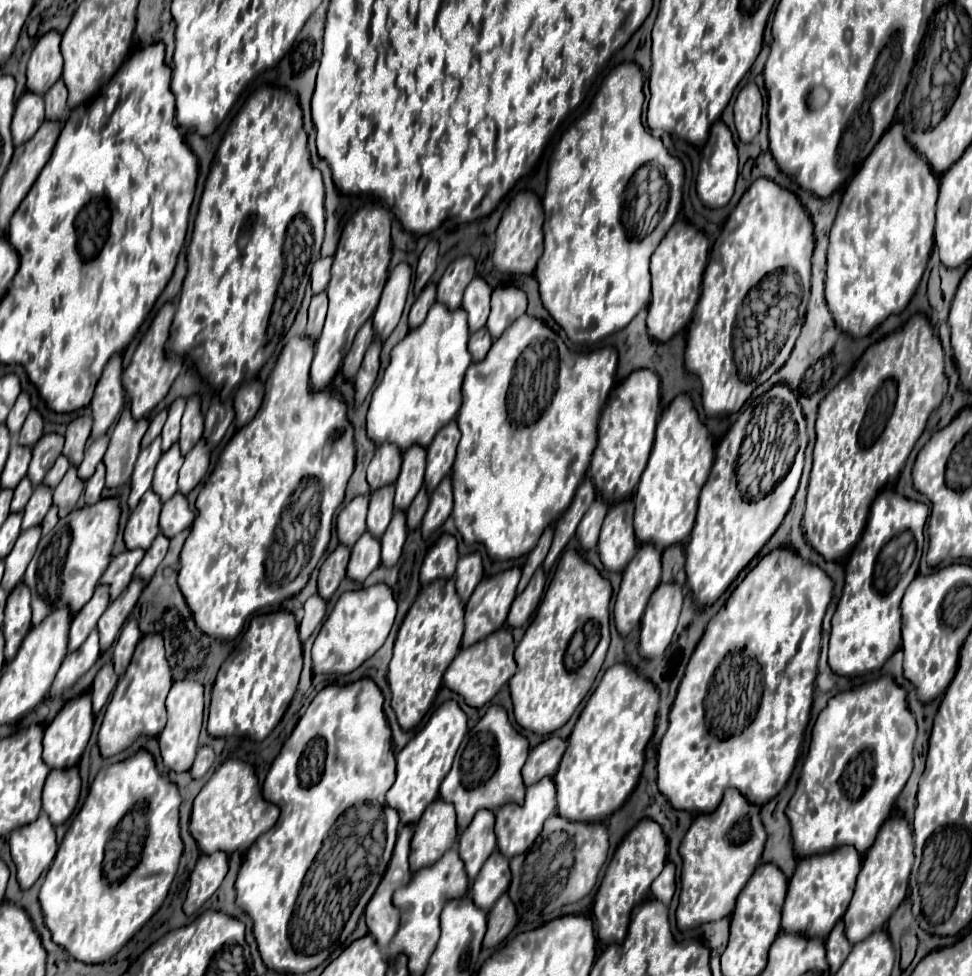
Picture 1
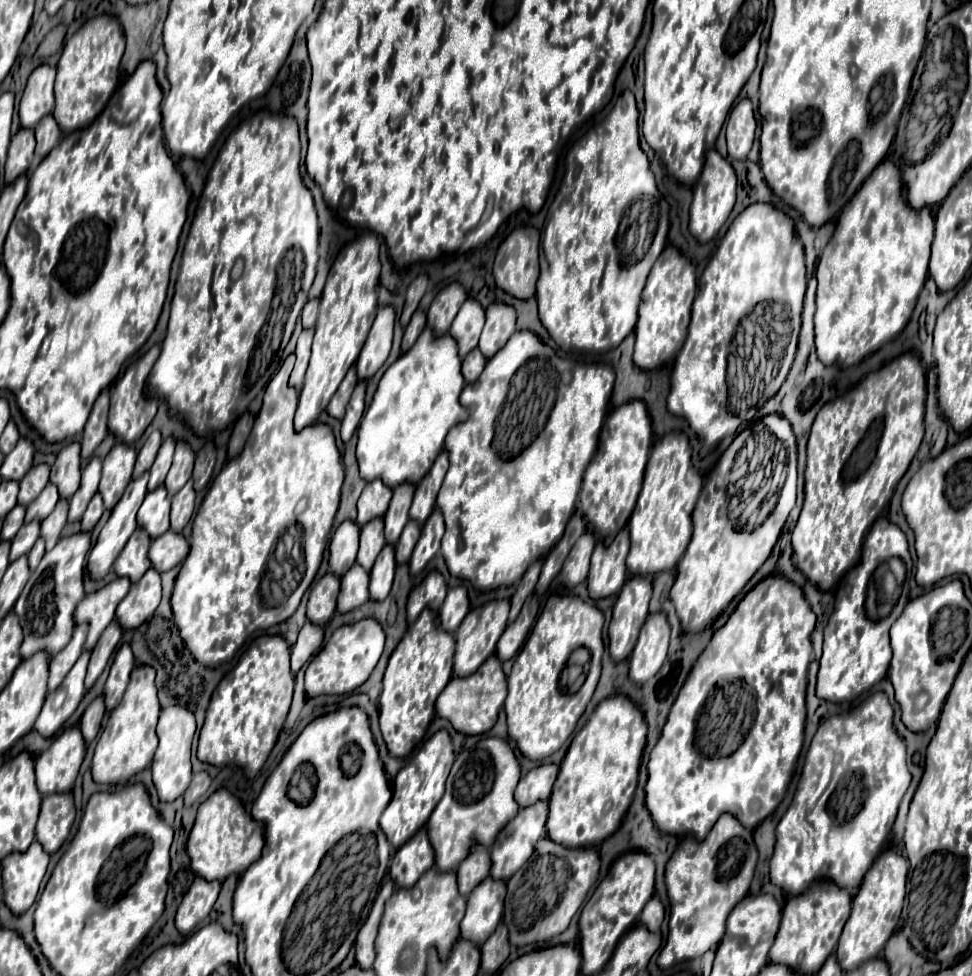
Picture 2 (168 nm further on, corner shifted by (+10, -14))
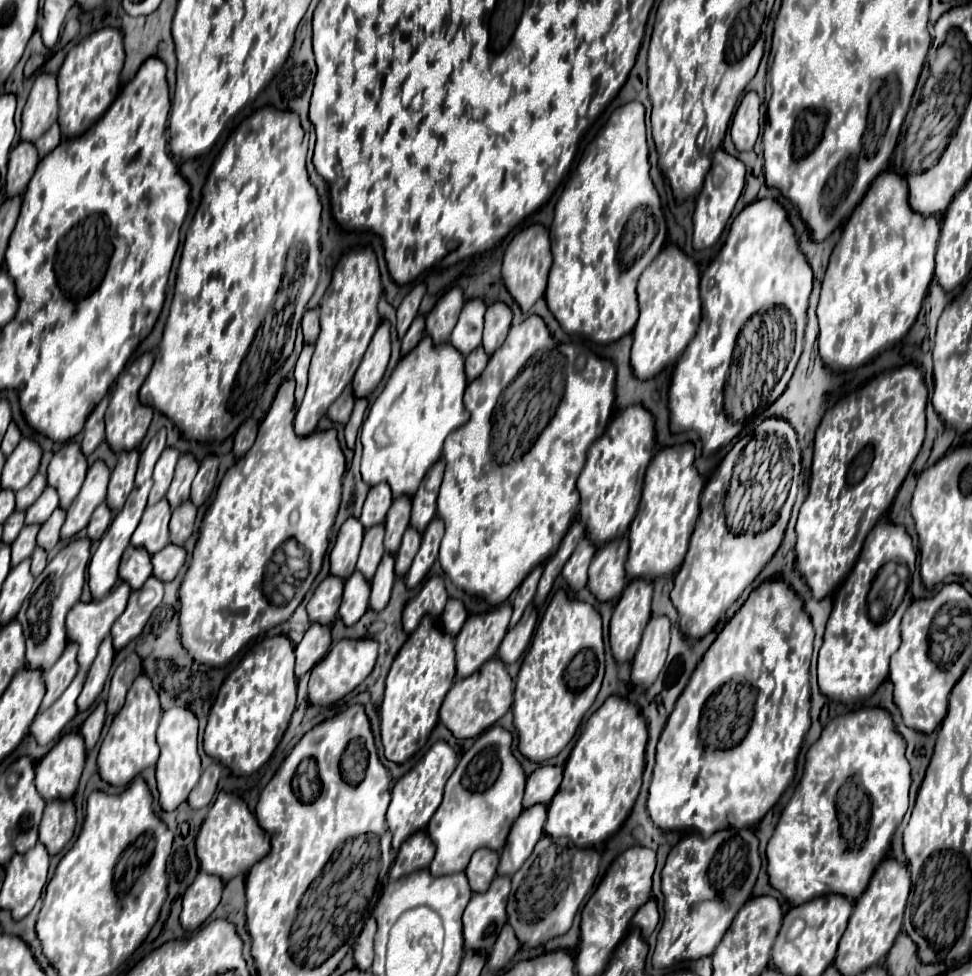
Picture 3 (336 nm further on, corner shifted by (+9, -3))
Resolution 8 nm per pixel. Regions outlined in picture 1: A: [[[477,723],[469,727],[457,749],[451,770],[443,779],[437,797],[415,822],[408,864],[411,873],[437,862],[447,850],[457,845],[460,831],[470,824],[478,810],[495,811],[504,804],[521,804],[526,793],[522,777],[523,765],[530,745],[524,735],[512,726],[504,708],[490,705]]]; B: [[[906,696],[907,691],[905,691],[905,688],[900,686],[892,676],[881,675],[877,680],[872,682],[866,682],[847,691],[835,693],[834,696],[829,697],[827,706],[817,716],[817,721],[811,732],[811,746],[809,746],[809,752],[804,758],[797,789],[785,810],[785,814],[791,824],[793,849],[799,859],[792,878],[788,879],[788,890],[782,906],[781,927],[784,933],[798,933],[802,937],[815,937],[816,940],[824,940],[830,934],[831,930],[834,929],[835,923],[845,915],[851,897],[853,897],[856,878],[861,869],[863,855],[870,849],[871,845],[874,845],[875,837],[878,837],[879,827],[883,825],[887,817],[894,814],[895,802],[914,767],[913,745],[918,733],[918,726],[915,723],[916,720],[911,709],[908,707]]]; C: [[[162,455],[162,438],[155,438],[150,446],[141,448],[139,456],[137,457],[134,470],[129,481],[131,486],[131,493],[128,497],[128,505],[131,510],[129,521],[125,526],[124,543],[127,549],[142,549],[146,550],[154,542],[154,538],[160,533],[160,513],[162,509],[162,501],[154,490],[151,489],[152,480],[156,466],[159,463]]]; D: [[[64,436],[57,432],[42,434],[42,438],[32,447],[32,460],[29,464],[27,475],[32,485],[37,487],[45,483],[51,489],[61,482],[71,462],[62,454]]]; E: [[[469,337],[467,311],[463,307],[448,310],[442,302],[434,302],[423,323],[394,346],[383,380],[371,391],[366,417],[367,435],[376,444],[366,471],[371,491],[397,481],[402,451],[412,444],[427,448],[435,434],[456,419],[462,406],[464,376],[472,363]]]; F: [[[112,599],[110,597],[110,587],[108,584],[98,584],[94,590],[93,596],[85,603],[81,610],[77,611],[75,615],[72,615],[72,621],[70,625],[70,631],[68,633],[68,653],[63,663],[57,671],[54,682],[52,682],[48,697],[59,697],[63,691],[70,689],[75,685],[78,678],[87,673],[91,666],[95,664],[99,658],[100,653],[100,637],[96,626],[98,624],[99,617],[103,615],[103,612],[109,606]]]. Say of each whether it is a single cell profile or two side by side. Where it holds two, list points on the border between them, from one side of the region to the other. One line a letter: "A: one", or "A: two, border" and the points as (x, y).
A: two, border (439, 797), (453, 804), (456, 825), (460, 830)
B: two, border (862, 856), (851, 844), (842, 844), (826, 852), (813, 853), (799, 858)
C: two, border (150, 489), (141, 497), (132, 511)
D: two, border (61, 452), (44, 474), (43, 482)
E: two, border (376, 445), (383, 441), (389, 441), (401, 451)
F: two, border (95, 629), (86, 636), (80, 646), (68, 653)

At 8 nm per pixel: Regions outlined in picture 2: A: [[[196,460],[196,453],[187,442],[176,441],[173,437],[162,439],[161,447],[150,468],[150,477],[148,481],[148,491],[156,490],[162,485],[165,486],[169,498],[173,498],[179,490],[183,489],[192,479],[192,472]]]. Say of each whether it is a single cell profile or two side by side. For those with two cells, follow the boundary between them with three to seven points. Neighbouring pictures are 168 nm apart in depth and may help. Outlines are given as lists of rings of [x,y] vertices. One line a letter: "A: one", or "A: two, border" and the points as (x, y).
A: two, border (176, 441), (171, 465), (164, 479), (164, 484)

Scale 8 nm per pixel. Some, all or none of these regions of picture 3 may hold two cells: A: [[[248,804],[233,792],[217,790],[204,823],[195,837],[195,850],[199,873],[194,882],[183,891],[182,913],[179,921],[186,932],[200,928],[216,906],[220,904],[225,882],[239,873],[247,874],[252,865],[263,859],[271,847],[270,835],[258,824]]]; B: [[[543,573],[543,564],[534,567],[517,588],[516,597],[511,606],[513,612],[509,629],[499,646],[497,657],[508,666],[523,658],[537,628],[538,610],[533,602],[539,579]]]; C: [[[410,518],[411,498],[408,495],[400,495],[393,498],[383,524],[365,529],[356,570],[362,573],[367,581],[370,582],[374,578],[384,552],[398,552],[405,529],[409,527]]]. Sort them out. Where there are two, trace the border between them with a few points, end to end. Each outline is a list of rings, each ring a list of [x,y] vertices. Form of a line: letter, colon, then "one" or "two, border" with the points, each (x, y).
A: two, border (200, 870), (215, 874), (224, 882)
B: two, border (532, 602), (523, 610), (521, 617), (509, 628)
C: two, border (383, 523), (384, 538), (382, 544), (385, 551)

